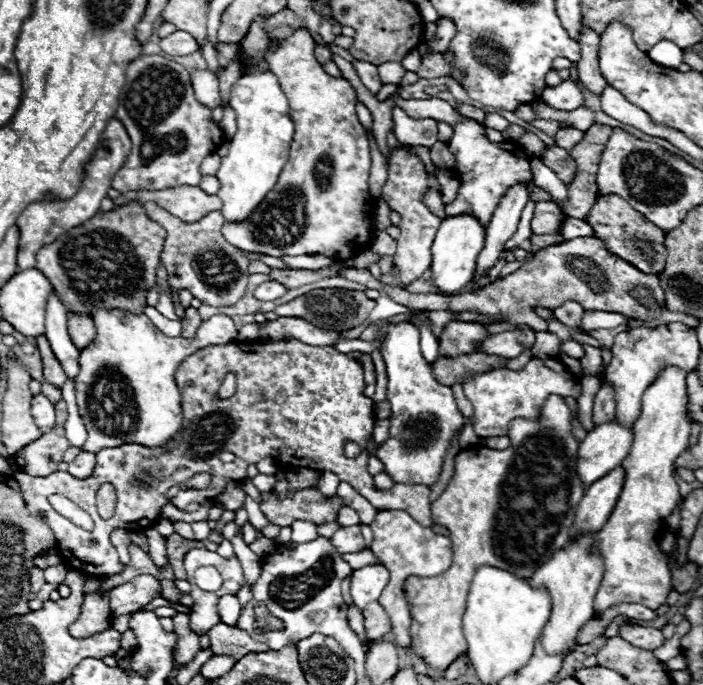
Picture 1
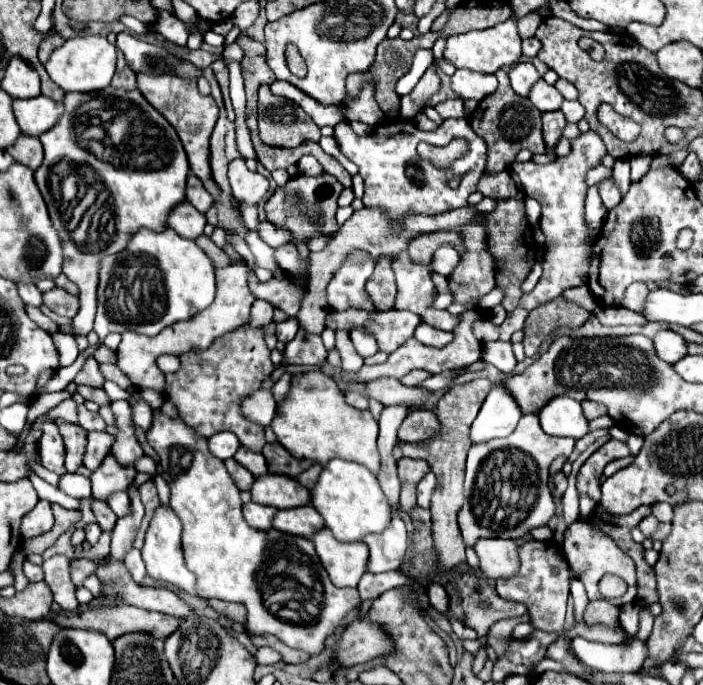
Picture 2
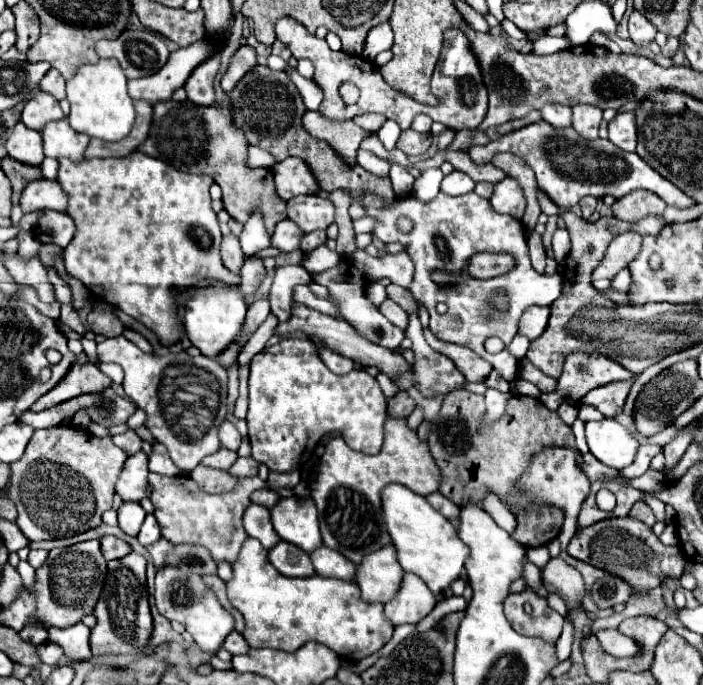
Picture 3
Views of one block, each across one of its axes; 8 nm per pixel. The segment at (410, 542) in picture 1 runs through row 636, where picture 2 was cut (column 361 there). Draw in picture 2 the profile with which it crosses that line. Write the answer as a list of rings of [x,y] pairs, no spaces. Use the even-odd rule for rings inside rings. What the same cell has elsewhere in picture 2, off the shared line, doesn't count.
[[[348,392],[346,394],[346,402],[354,408],[360,408],[360,410],[368,410],[368,398],[358,394],[358,392]]]

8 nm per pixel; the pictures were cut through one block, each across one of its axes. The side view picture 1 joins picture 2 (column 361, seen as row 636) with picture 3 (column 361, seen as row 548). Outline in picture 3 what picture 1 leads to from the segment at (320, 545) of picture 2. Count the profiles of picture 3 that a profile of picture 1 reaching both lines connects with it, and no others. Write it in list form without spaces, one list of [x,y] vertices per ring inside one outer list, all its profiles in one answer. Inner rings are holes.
[[[382,546],[380,550],[366,554],[362,562],[356,566],[356,584],[362,590],[364,602],[380,602],[386,604],[394,598],[400,588],[404,570],[396,562],[396,550],[392,546]]]

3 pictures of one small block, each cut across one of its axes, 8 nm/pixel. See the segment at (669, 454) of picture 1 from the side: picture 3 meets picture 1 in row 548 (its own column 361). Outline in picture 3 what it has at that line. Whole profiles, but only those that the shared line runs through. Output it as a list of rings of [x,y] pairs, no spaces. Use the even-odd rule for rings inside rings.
[[[246,538],[240,554],[236,558],[236,566],[232,564],[232,578],[226,582],[228,598],[232,606],[244,616],[246,628],[242,632],[244,640],[250,648],[274,648],[284,652],[294,652],[304,642],[320,642],[334,650],[340,658],[358,662],[366,656],[376,654],[384,644],[390,642],[394,626],[382,614],[382,604],[368,604],[360,598],[360,588],[354,582],[340,580],[340,578],[322,578],[318,574],[308,578],[286,578],[278,574],[278,570],[268,562],[266,548],[256,538]]]

